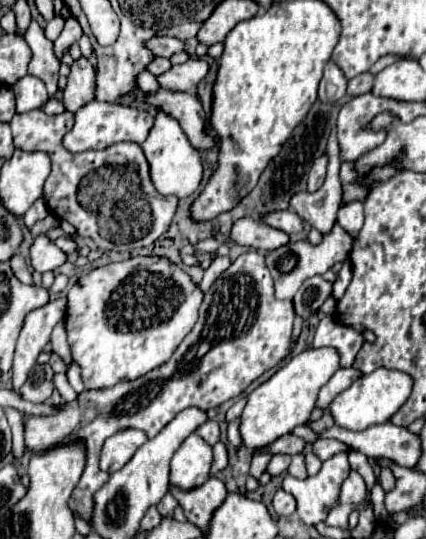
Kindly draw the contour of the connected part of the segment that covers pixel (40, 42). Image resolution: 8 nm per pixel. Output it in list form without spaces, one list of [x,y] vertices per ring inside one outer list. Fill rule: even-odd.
[[[31,19],[29,29],[25,31],[25,41],[33,51],[33,59],[29,63],[29,75],[39,77],[45,85],[49,95],[57,91],[57,77],[59,77],[59,61],[53,55],[53,43],[43,35],[43,29],[35,19]]]

